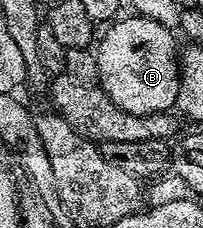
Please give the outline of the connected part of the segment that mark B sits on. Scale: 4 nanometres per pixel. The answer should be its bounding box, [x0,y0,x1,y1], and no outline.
[96,16,179,115]

